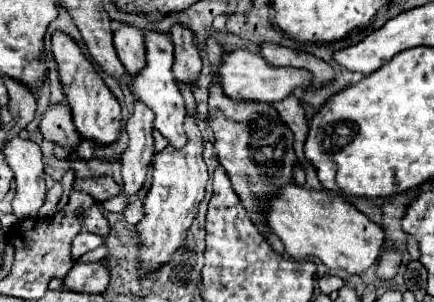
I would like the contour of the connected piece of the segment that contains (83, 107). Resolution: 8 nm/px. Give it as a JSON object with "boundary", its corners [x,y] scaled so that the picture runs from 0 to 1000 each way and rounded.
{"boundary":[[[127,109],[118,123],[118,175],[136,228],[136,262],[145,281],[145,301],[154,315],[154,341],[164,354],[168,407],[182,434],[182,447],[200,467],[214,467],[233,487],[260,480],[279,447],[279,354],[260,308],[242,288],[237,262],[219,235],[214,209],[187,175],[182,149],[150,109]]]}

